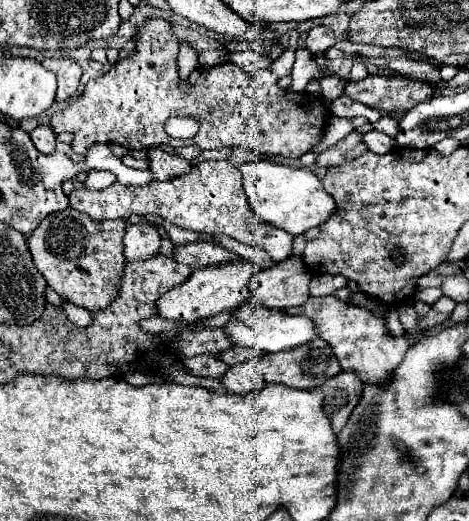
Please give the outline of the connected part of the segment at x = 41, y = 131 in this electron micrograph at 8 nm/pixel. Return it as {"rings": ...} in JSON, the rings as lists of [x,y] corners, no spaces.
{"rings":[[[38,125],[34,131],[30,131],[30,137],[42,153],[52,153],[56,149],[56,135],[46,125]]]}

